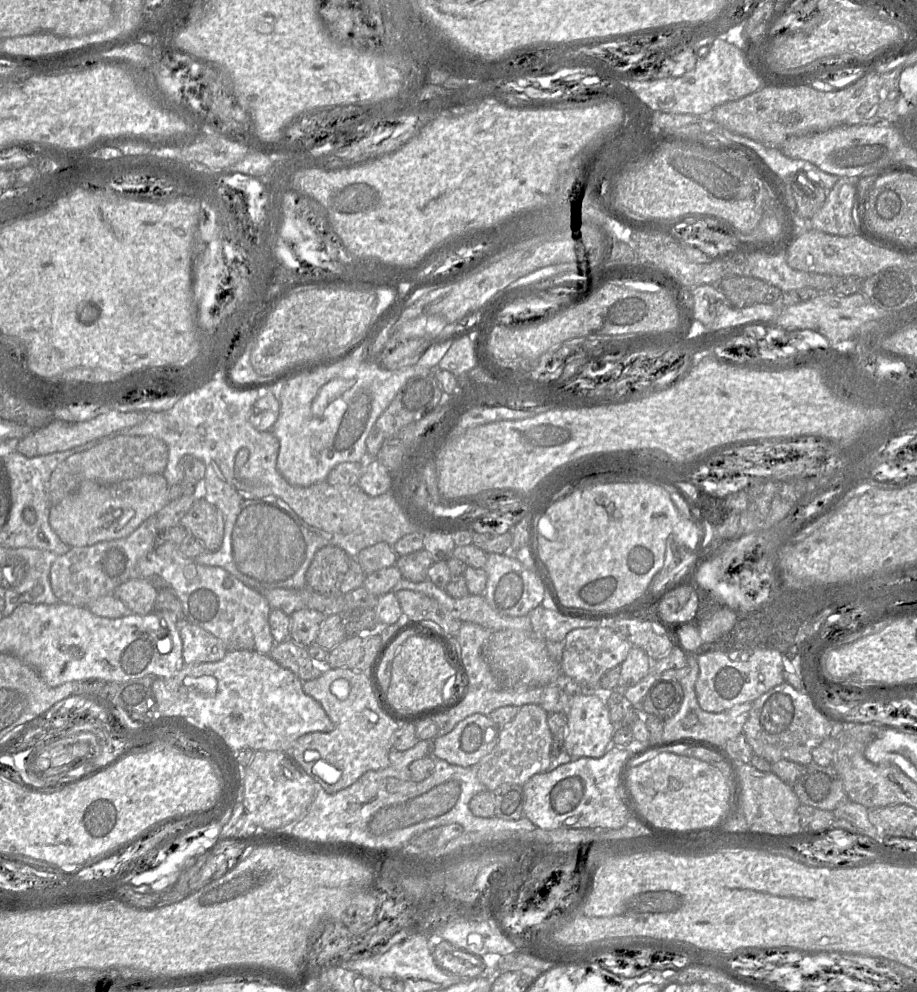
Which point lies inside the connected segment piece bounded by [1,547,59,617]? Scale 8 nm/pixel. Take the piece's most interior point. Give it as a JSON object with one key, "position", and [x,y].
{"position":[35,588]}

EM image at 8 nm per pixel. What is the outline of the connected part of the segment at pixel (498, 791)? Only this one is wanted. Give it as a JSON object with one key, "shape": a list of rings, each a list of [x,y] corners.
{"shape":[[[502,784],[491,791],[495,806],[495,816],[505,820],[518,820],[523,814],[523,785]]]}

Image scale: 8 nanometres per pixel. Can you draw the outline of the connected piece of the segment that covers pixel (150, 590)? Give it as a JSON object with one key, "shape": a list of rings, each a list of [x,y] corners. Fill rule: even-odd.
{"shape":[[[135,577],[119,585],[113,592],[130,611],[146,615],[154,611],[157,590],[143,577]]]}

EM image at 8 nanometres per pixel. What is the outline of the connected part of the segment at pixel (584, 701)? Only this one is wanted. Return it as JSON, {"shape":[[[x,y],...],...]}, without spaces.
{"shape":[[[571,692],[564,746],[573,759],[602,757],[612,745],[612,737],[616,728],[617,725],[609,717],[603,694],[600,692]]]}

